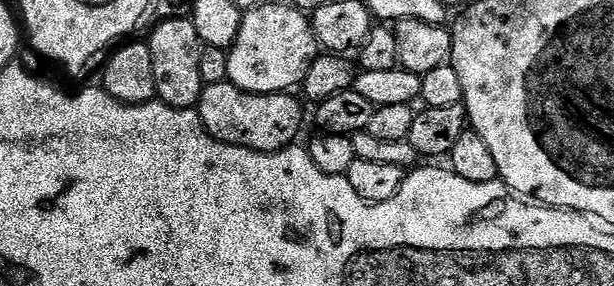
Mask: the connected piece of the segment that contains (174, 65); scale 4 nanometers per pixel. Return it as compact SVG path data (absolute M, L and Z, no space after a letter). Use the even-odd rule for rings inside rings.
M192 19L163 21L147 37L147 43L151 50L157 100L172 108L196 109L197 103L201 101L201 91L206 85L199 74L199 58L203 45Z

